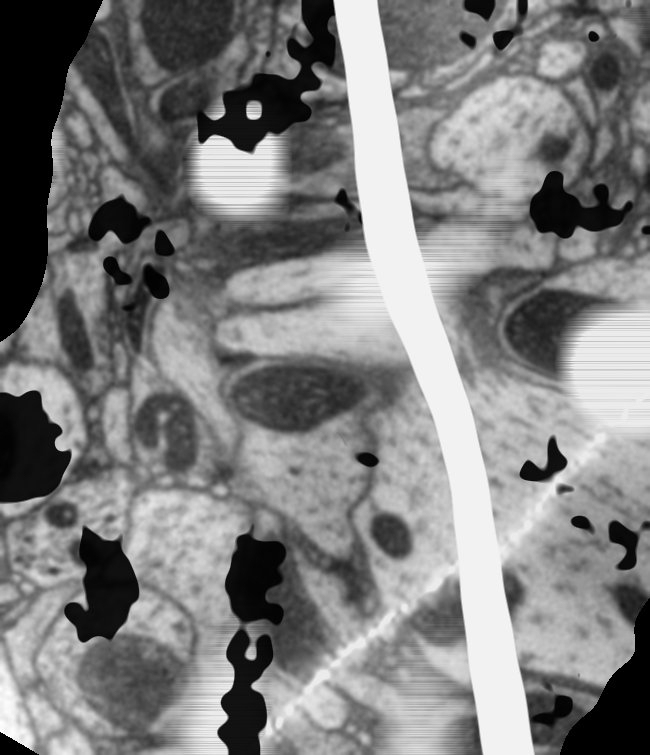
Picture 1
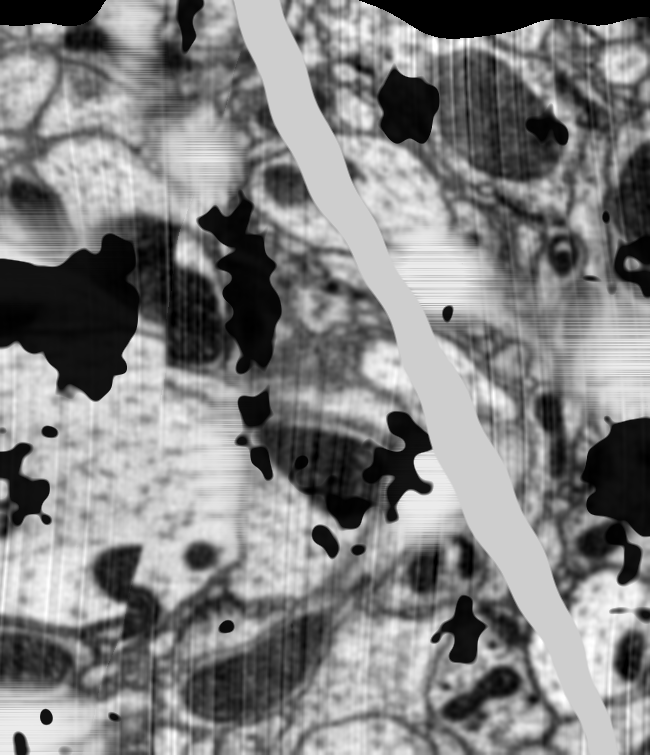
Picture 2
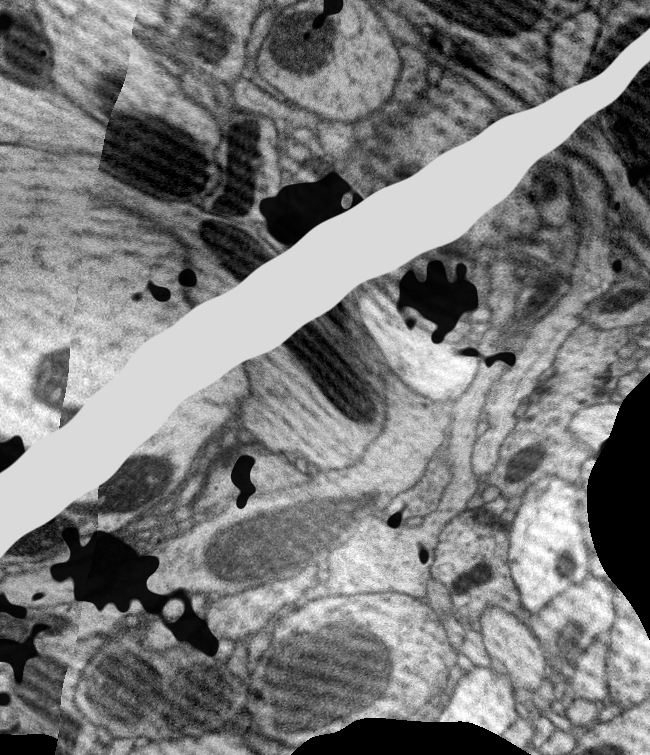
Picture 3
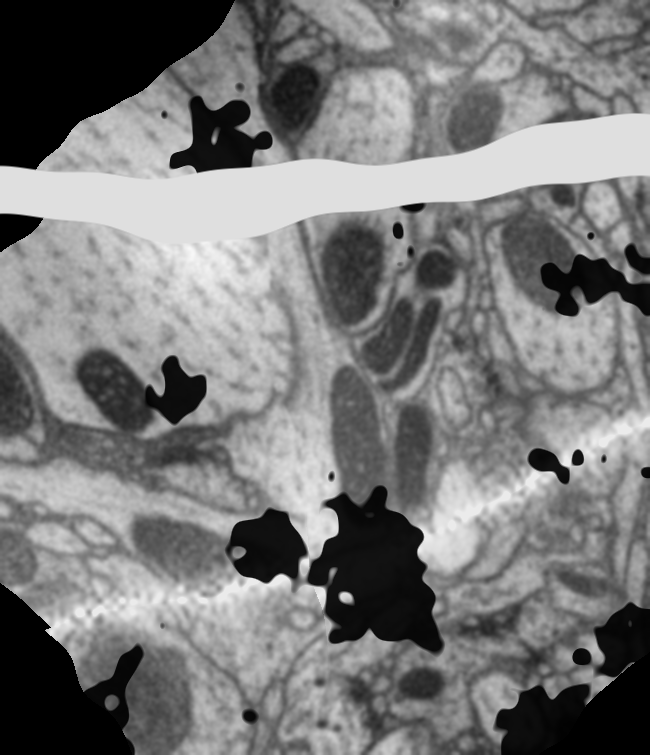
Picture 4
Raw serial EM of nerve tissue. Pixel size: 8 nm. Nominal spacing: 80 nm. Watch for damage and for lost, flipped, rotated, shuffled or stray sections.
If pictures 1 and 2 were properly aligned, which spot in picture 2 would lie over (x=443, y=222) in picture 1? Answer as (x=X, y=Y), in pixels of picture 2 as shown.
(x=356, y=295)

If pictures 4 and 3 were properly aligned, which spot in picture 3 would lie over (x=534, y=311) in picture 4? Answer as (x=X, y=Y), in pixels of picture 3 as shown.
(x=327, y=81)

